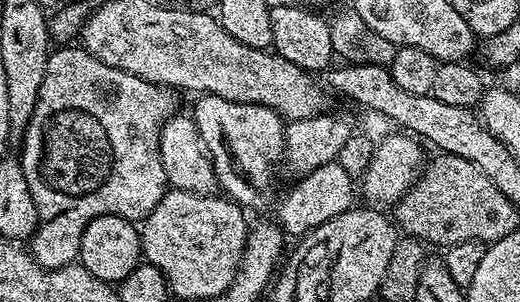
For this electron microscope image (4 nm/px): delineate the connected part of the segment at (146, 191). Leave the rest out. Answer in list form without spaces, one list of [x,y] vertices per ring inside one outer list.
[[[58,47],[58,50],[55,48],[47,56],[46,74],[44,75],[44,83],[40,87],[36,111],[32,111],[32,119],[28,123],[25,133],[21,134],[20,137],[20,141],[22,141],[20,162],[28,183],[28,191],[32,191],[32,199],[36,203],[39,220],[37,231],[33,237],[29,238],[28,249],[34,260],[40,262],[46,269],[59,269],[65,265],[75,264],[79,260],[78,244],[82,242],[82,233],[92,219],[96,219],[100,215],[116,215],[117,217],[123,217],[138,223],[158,206],[162,196],[168,192],[168,182],[164,175],[164,167],[160,159],[156,134],[161,130],[162,125],[169,117],[175,116],[179,112],[179,94],[171,86],[146,81],[142,77],[125,73],[123,69],[105,65],[104,62],[97,61],[97,59],[90,56],[90,52],[85,47],[77,47],[78,49],[70,48],[74,47]]]

